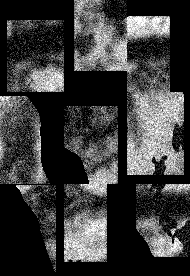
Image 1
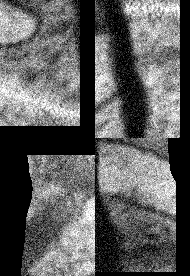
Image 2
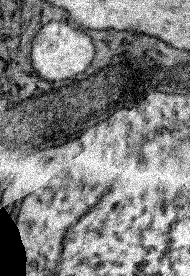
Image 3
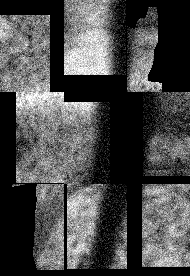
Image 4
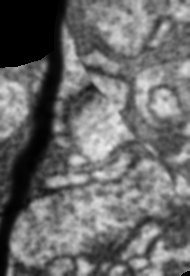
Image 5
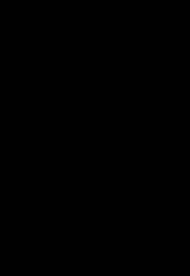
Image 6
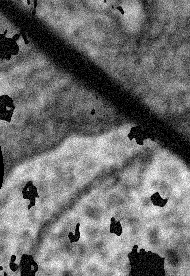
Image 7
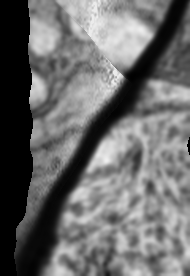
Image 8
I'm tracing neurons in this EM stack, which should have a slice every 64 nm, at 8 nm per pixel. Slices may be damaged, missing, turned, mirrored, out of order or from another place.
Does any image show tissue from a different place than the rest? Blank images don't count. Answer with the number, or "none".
5

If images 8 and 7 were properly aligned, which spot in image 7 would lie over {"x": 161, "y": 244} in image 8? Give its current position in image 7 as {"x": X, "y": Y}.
{"x": 178, "y": 235}

